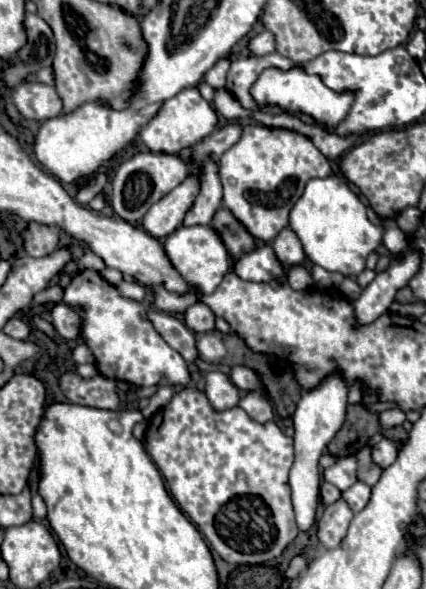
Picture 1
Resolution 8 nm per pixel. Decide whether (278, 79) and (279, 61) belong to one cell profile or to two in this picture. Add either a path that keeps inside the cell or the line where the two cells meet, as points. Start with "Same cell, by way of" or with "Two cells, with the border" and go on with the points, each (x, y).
Two cells, with the border (282, 112), (278, 107), (259, 107), (252, 100), (249, 89), (256, 82), (257, 77), (264, 68), (290, 69), (293, 65), (298, 64)

